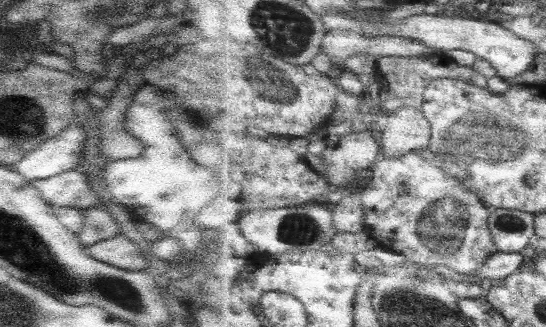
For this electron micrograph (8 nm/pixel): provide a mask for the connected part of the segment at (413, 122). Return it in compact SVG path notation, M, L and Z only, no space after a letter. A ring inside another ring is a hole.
M404 107L390 114L386 130L377 134L384 156L388 159L400 159L412 152L429 148L433 128L422 109Z

